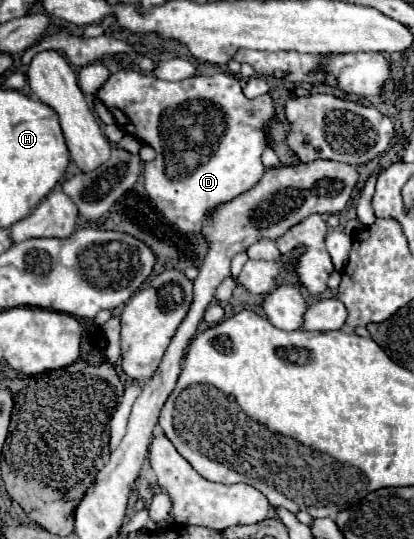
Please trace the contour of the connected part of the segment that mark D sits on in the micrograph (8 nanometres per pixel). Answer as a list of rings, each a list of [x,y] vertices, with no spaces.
[[[122,68],[110,74],[96,96],[114,114],[120,130],[142,138],[158,152],[156,160],[144,164],[144,188],[166,220],[178,226],[184,234],[202,234],[208,210],[216,210],[218,204],[230,202],[248,192],[264,174],[260,156],[270,142],[264,124],[274,118],[272,98],[270,94],[264,94],[256,100],[248,100],[242,94],[240,82],[230,74],[220,72],[212,76],[192,76],[180,82],[166,82],[150,72]]]

